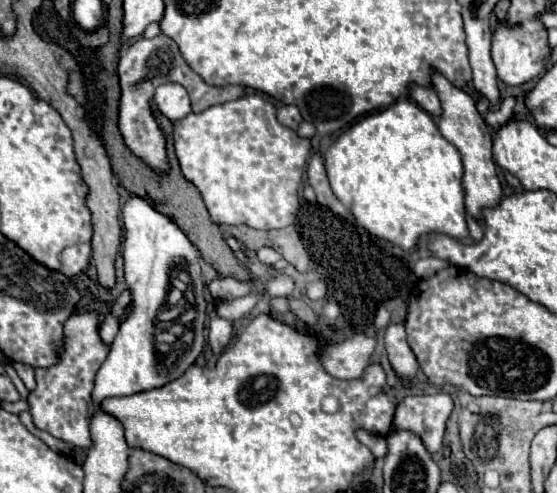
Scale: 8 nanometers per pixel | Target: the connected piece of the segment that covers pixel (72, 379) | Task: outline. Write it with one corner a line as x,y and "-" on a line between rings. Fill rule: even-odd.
98,312
70,314
70,318
64,322
64,338
62,338
64,346
58,352
58,362
50,368
34,370
36,388
28,394
28,406
34,418
34,426
82,450
88,450
92,446
90,420
94,416
94,400
92,400
94,376
100,370
110,350
110,346
100,338
100,326
102,322

